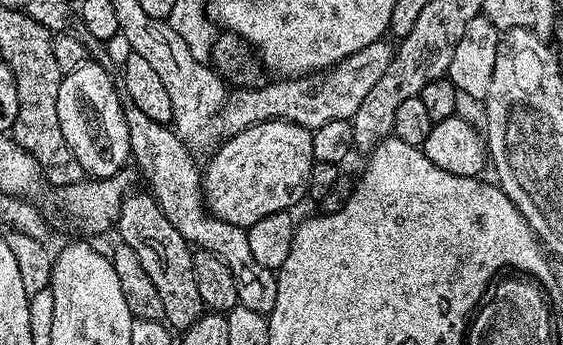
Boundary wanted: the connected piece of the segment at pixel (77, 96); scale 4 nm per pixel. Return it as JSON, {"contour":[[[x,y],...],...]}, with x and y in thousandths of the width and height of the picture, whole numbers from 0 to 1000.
{"contour":[[[151,183],[139,194],[139,206],[108,220],[103,252],[103,357],[110,357],[110,391],[117,391],[117,414],[131,461],[146,472],[158,516],[199,513],[226,481],[220,475],[229,475],[234,429],[231,380],[224,380],[222,313],[208,238],[206,246],[199,238],[197,217],[178,183]]]}

